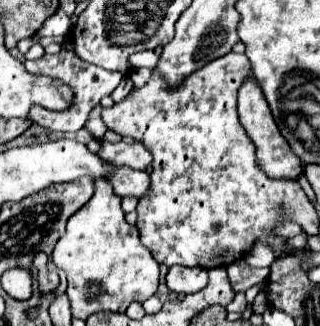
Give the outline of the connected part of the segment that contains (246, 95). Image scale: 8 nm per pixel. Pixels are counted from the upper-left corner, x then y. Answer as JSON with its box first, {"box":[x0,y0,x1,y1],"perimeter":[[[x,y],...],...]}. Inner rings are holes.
{"box":[238,80,304,180],"perimeter":[[[246,80],[238,92],[238,114],[240,114],[240,122],[246,130],[246,134],[250,136],[250,140],[256,146],[256,164],[260,166],[260,170],[272,178],[272,180],[298,180],[300,174],[304,172],[304,166],[300,162],[300,158],[296,158],[296,154],[290,150],[288,142],[282,138],[272,112],[268,110],[268,102],[264,102],[264,94],[258,88],[256,80]]]}

